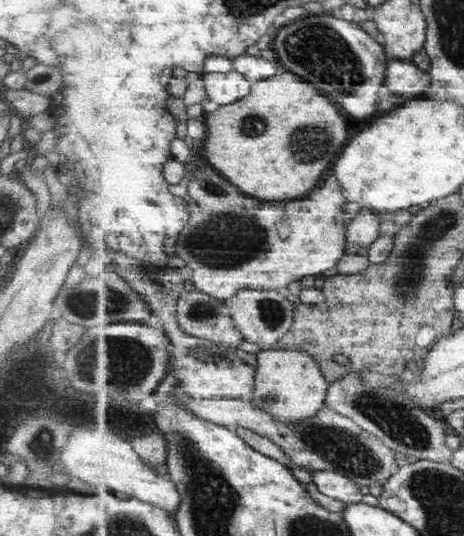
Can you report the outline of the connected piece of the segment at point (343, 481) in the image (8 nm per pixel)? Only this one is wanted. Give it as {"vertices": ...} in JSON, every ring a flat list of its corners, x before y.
{"vertices":[[322,470,311,472,311,477,312,483,318,486,318,491,328,497,337,498,347,505,362,502,360,486,342,474]]}

